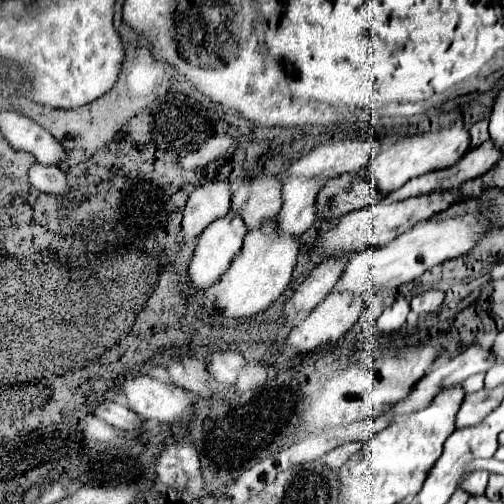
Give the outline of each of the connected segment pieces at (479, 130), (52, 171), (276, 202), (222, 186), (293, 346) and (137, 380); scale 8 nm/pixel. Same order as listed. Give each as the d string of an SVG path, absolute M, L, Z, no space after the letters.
M488 118L478 120L472 128L470 128L470 136L472 136L472 146L482 144L490 134L488 134Z
M34 164L28 168L28 180L30 184L40 190L40 192L50 192L50 194L62 194L66 192L66 176L58 166L44 166L44 164Z
M260 174L250 184L242 182L232 196L232 210L244 218L248 228L256 228L264 218L274 218L278 208L282 208L282 182L274 174Z
M218 180L210 184L198 186L184 208L184 220L182 220L182 240L190 242L194 240L210 222L230 212L230 182Z
M332 292L324 298L324 302L304 320L300 322L288 336L286 344L284 344L284 354L292 356L298 352L310 352L320 344L326 342L336 342L344 332L348 332L352 328L352 324L360 318L362 314L362 302L356 296L350 296L350 292Z
M144 374L126 376L120 384L120 394L132 412L138 412L144 420L156 422L180 422L186 420L194 396L174 384L158 382Z

